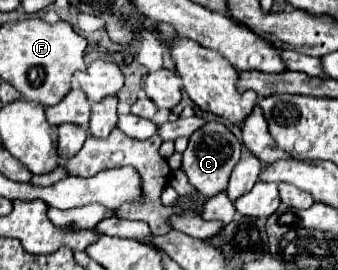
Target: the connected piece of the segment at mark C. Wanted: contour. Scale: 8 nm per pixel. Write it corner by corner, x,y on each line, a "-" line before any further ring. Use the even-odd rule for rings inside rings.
207,122
189,138
189,146
183,152
181,168
185,170
189,182
197,188
197,192
201,192
205,198
211,198
227,188
233,166
239,162
239,154
241,154
241,144
233,136
233,132
221,122

